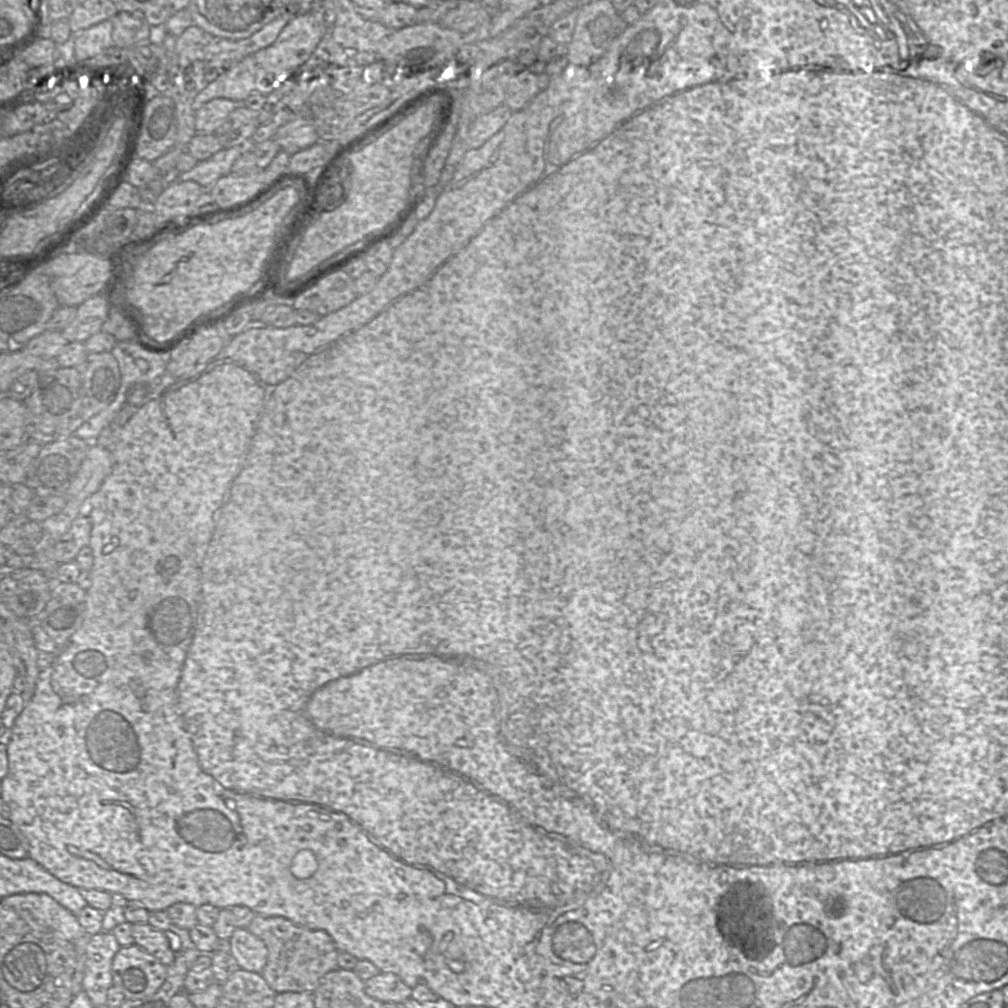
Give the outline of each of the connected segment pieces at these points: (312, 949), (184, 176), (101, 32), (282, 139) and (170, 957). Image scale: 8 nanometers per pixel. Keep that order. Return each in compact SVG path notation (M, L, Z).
M256 915L247 929L259 937L268 949L261 975L276 993L314 992L324 975L339 969L339 950L324 930L307 929L281 916L265 915Z
M243 145L222 148L205 160L198 163L189 171L180 173L178 180L195 181L203 188L209 188L219 178L228 175L234 161L243 154Z
M108 19L108 20L98 23L96 25L93 25L87 29L84 29L81 32L73 33L73 34L75 34L74 54L75 54L75 60L77 61L77 62L74 62L74 64L79 63L79 62L83 62L89 58L93 58L96 55L100 54L103 50L114 46L114 42L112 40L112 31L113 31L113 24L112 24L111 19Z
M298 116L280 126L272 139L280 146L280 150L293 155L320 141L314 125L304 116Z
M148 923L132 924L132 936L134 944L153 955L165 966L169 966L176 959L164 931Z

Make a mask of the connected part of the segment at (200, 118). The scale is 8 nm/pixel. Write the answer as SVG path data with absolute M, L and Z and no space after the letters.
M214 98L195 112L197 134L213 134L239 103L227 98Z

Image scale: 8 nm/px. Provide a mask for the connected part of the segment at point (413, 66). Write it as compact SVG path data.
M425 22L392 31L379 43L379 60L394 64L400 76L417 74L449 62L462 47L460 32L445 28L439 23Z

